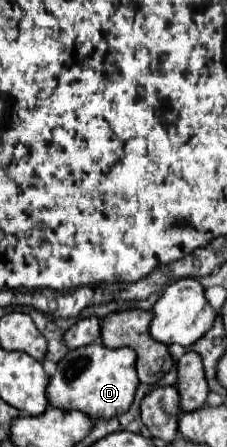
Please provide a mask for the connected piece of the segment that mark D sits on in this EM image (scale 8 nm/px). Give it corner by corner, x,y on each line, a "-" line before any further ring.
101,341
71,349
61,361
47,385
47,397
49,405
59,409
77,409
93,419
103,417
115,417
125,413
131,403
133,395
137,391
139,379
137,379
137,353
129,347
121,349
109,349

